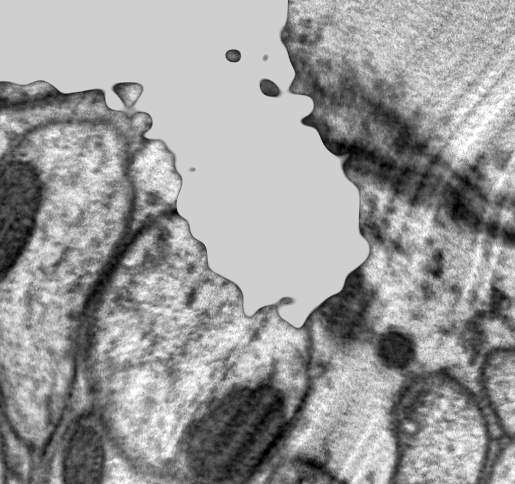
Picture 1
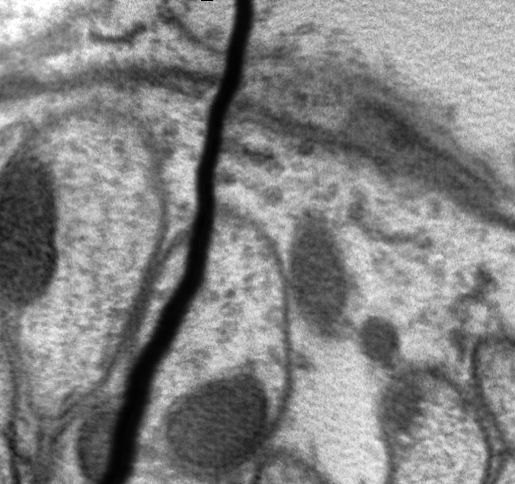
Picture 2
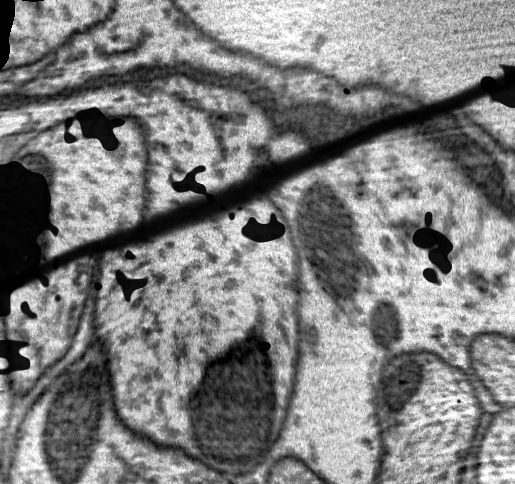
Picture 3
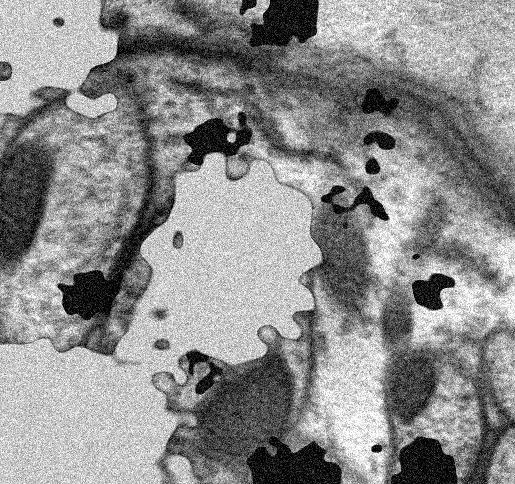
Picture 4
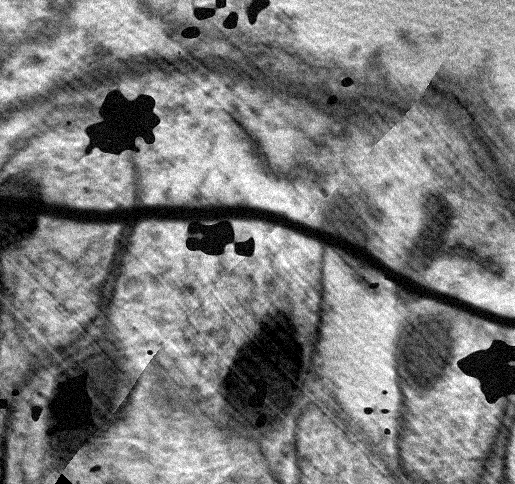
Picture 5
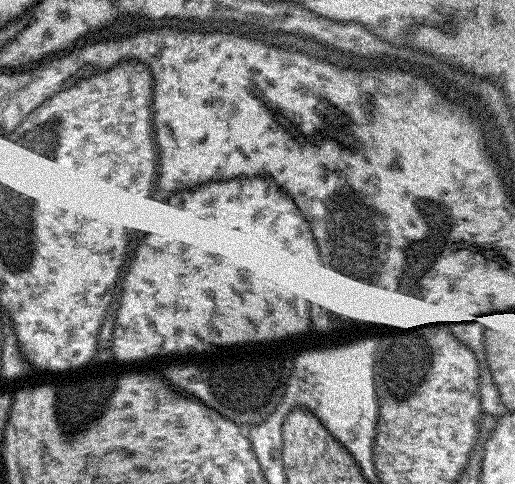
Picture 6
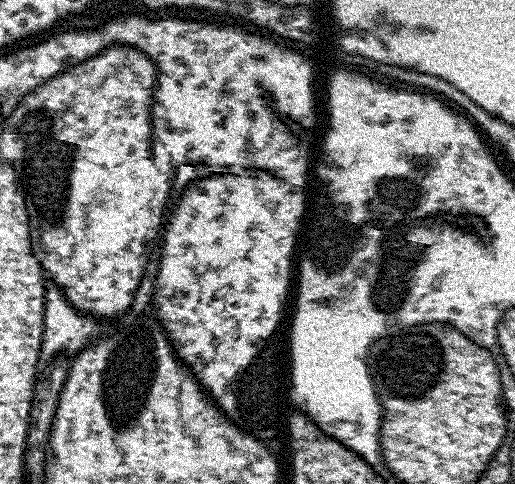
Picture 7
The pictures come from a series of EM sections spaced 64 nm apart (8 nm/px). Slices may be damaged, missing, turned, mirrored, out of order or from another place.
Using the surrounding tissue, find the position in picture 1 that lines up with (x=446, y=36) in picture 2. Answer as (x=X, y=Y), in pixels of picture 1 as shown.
(x=452, y=54)

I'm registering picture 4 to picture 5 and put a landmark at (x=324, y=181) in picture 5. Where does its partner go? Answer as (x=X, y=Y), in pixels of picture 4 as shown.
(x=338, y=153)

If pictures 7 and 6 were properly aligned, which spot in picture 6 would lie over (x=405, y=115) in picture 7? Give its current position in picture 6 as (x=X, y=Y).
(x=451, y=128)

